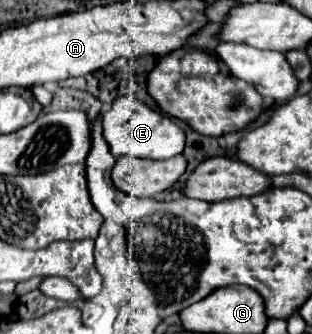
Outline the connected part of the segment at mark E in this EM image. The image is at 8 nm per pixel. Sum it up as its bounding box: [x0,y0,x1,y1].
[102,94,184,160]

